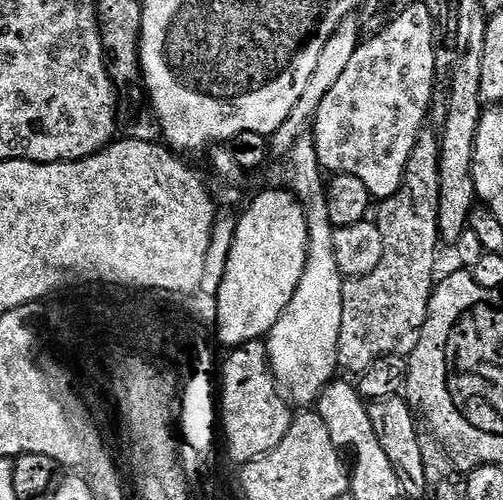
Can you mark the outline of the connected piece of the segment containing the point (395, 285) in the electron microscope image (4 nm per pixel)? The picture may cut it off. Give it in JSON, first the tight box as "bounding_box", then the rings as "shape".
{"bounding_box":[337,129,441,376],"shape":[[[424,129],[419,135],[419,145],[411,155],[411,164],[407,167],[407,179],[392,198],[382,199],[377,206],[379,218],[377,225],[385,240],[385,252],[381,264],[373,268],[363,278],[353,278],[343,284],[343,311],[341,312],[341,336],[337,344],[339,365],[345,371],[361,376],[377,360],[385,356],[410,356],[417,348],[417,340],[423,331],[423,325],[429,312],[431,292],[435,288],[435,249],[441,246],[439,237],[439,138],[431,131]]]}

